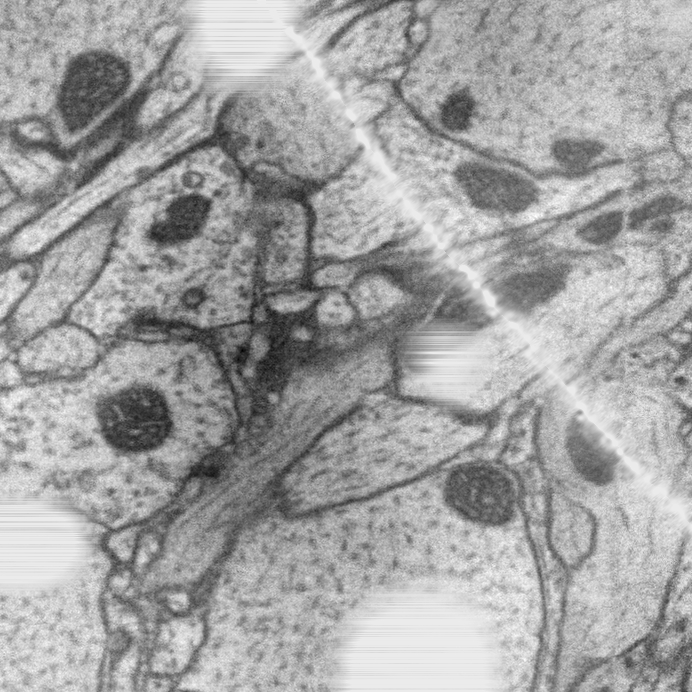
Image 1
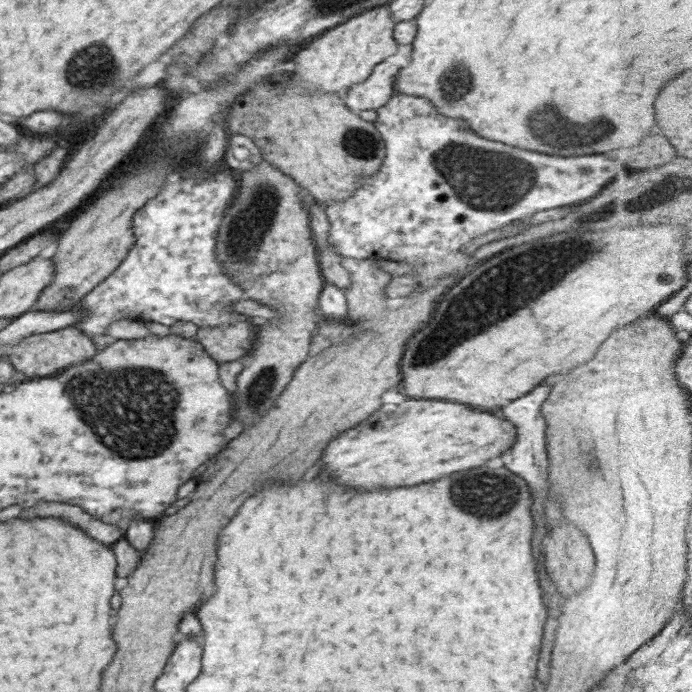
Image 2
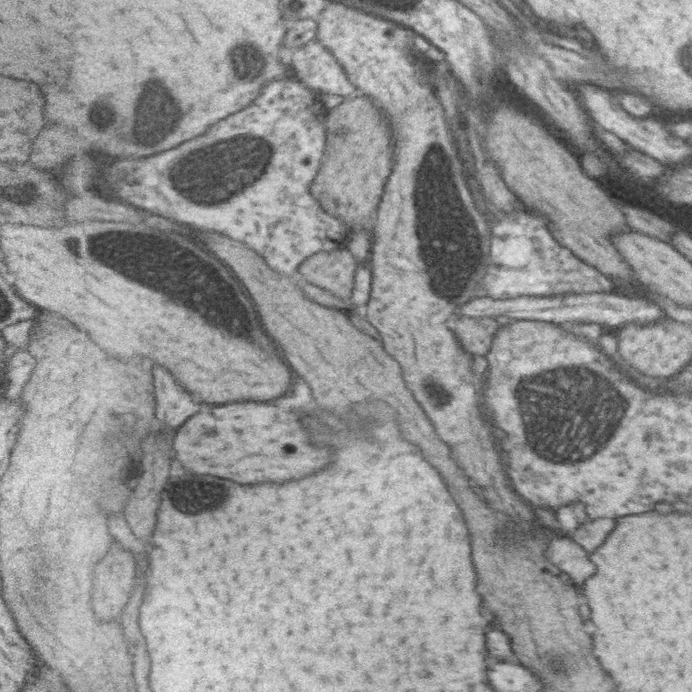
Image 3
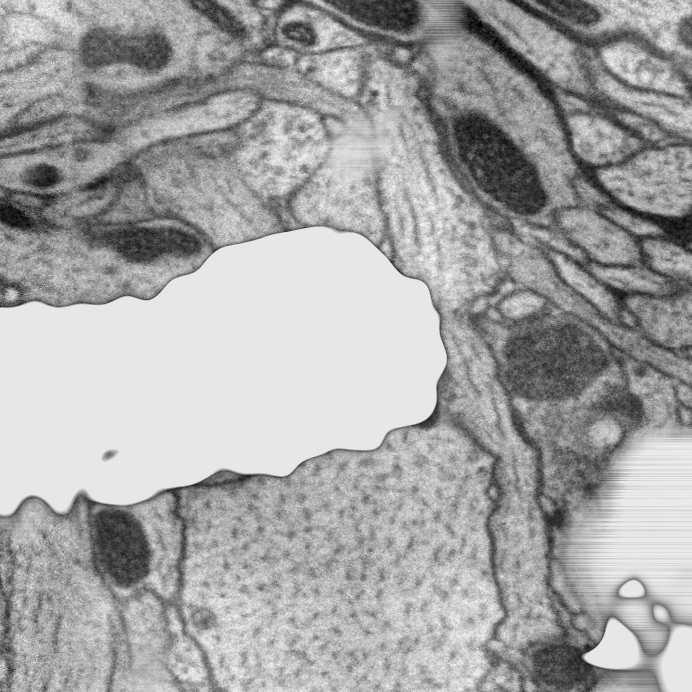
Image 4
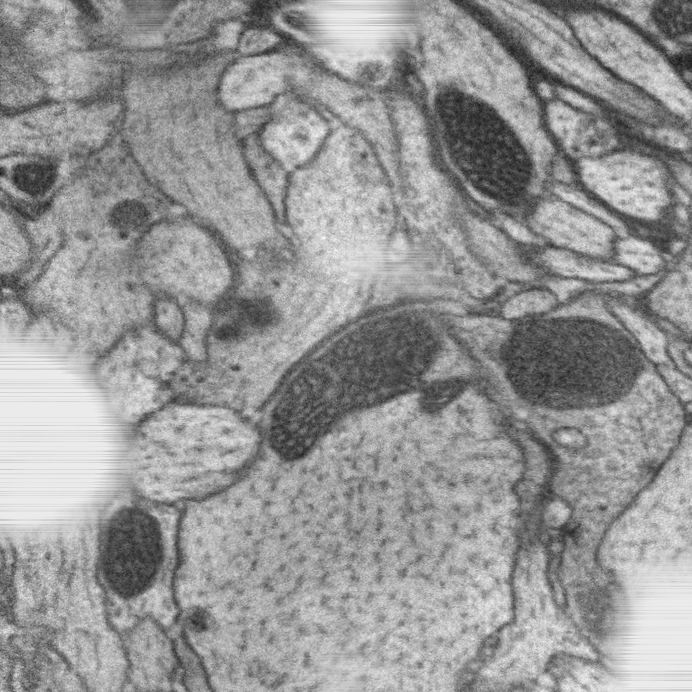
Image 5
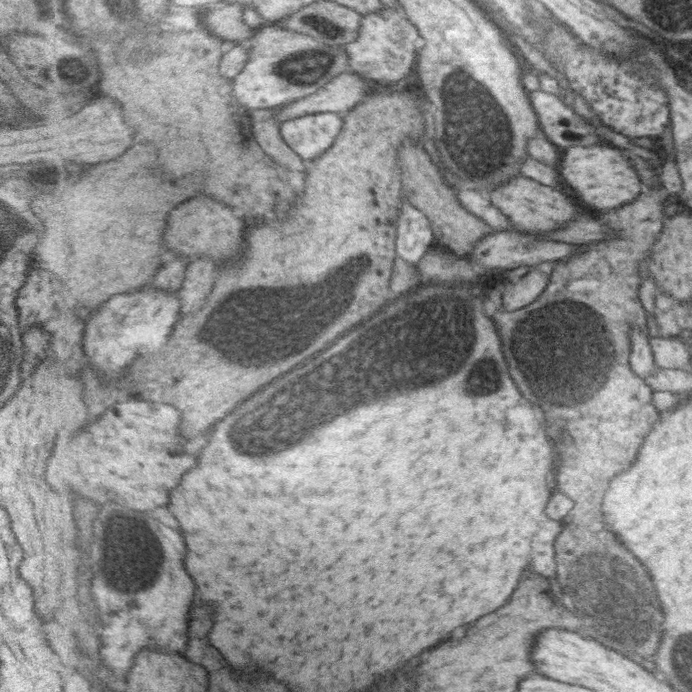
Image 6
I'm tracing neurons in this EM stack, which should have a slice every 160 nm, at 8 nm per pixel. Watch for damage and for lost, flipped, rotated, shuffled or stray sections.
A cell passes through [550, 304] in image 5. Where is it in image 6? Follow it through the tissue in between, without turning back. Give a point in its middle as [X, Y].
[533, 285]

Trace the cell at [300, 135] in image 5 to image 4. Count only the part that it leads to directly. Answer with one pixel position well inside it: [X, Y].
[279, 150]

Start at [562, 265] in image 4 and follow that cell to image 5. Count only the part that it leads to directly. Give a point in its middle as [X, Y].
[654, 340]

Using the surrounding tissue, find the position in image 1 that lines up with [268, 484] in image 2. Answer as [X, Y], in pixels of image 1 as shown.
[263, 478]

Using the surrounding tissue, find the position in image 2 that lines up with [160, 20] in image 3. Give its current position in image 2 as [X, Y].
[537, 19]

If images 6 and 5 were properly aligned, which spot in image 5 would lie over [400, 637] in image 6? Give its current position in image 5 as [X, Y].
[423, 643]

